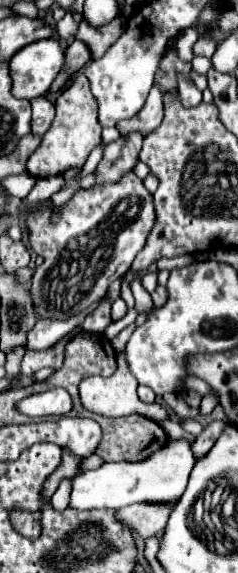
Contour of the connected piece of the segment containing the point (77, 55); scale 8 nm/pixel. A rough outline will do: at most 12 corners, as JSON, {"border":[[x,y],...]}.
{"border":[[81,40],[67,48],[65,66],[51,86],[51,94],[65,88],[67,80],[91,60]]}

